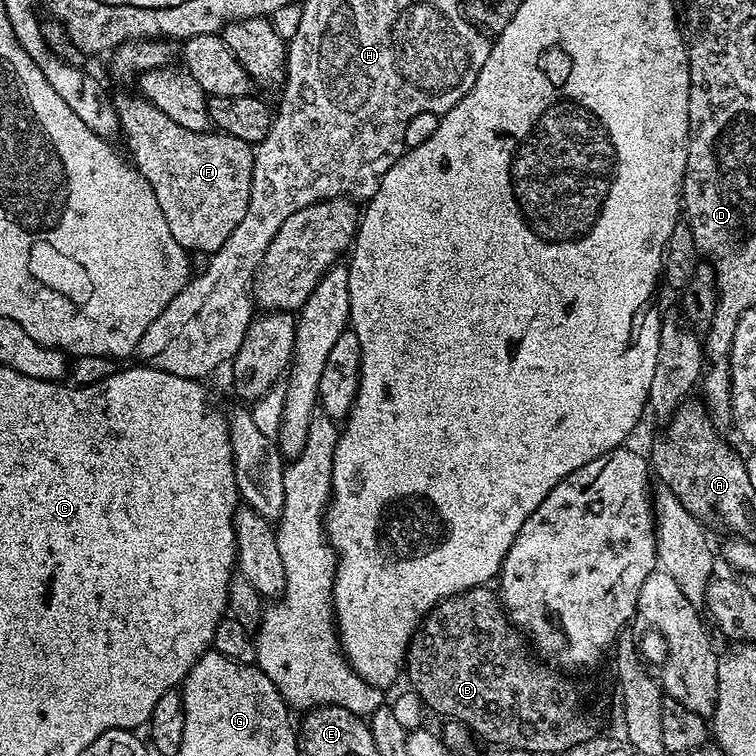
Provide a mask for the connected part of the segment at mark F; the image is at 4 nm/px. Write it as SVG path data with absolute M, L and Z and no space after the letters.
M115 93L113 104L119 116L122 140L125 140L130 152L129 159L151 187L171 236L189 253L204 252L203 255L208 256L216 252L246 214L253 182L253 147L240 138L221 131L194 131L183 128L135 93Z

